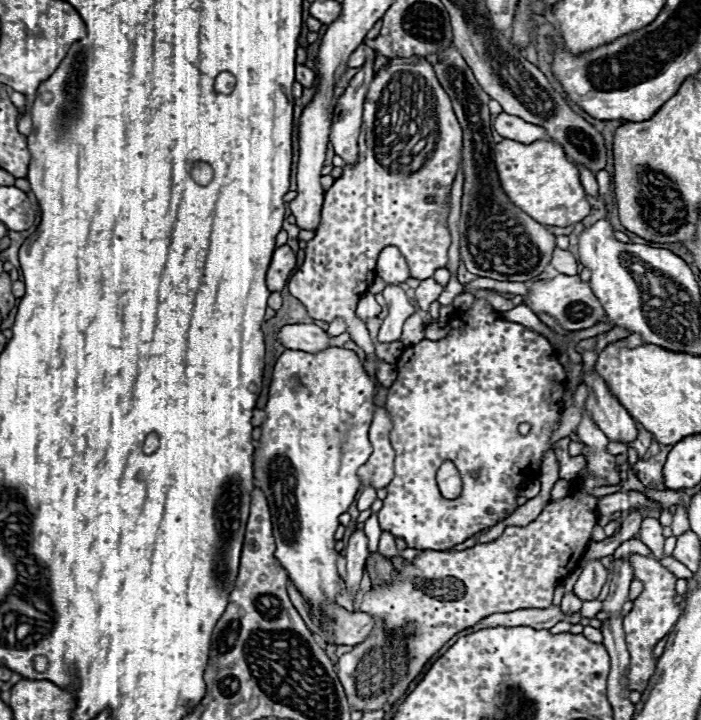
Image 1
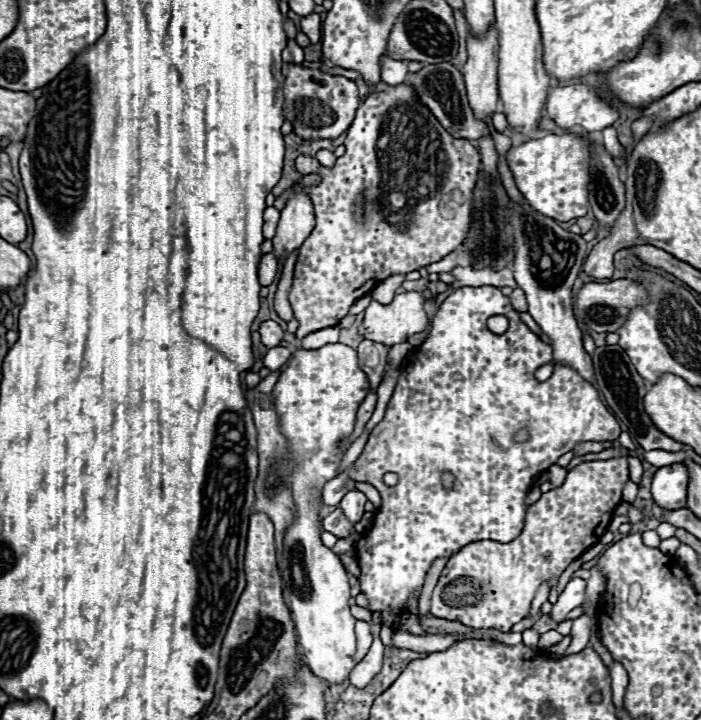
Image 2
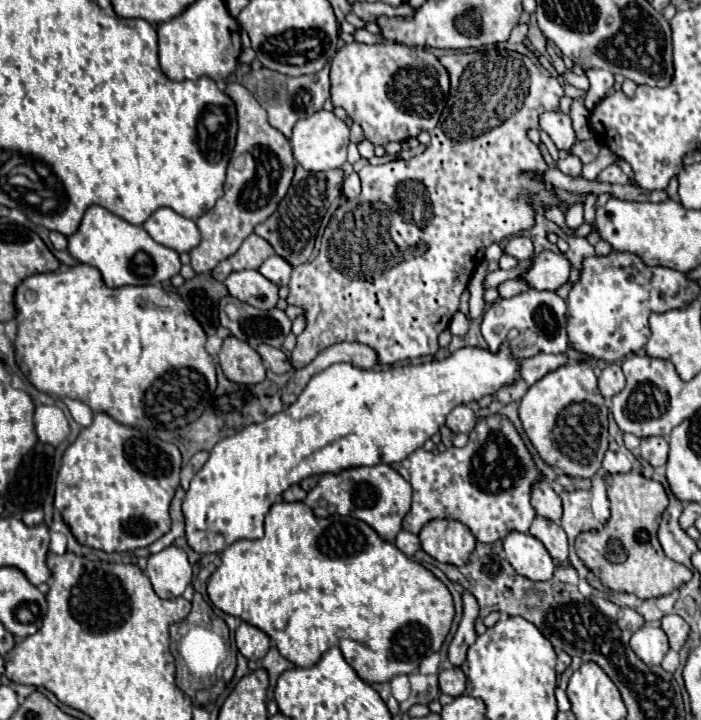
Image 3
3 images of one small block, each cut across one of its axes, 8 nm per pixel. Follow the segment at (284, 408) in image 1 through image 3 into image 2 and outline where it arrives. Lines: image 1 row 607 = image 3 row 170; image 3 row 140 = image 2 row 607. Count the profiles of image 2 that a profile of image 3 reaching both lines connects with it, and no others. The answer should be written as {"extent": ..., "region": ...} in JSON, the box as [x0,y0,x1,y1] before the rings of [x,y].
{"extent":[272,342,368,684],"region":[[[340,342],[326,344],[318,350],[296,348],[272,390],[280,432],[288,440],[296,464],[290,472],[296,520],[284,532],[284,550],[280,558],[282,584],[290,598],[298,642],[304,650],[302,658],[316,676],[330,684],[342,684],[354,668],[356,618],[350,614],[348,606],[350,584],[344,564],[320,540],[324,532],[320,518],[324,506],[322,488],[328,480],[336,478],[336,470],[346,452],[342,440],[354,432],[356,410],[364,402],[368,390],[366,374],[358,368],[356,350]]]}

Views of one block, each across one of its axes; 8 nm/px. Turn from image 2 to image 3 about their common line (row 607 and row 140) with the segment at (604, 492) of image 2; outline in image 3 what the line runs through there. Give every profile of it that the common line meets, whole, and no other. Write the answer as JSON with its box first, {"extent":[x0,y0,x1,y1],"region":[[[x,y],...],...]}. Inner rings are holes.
{"extent":[286,50,564,368],"region":[[[474,50],[474,52],[464,52],[464,54],[448,54],[448,56],[442,56],[440,62],[450,72],[450,84],[452,86],[450,86],[450,96],[448,96],[448,104],[446,104],[446,116],[442,116],[442,120],[440,120],[442,124],[438,124],[430,132],[432,142],[426,146],[426,150],[420,156],[414,156],[408,162],[406,160],[392,160],[392,162],[386,162],[382,166],[362,168],[360,170],[360,180],[362,180],[360,196],[344,202],[332,214],[330,224],[322,236],[322,246],[320,246],[318,256],[312,262],[296,266],[292,270],[290,284],[288,284],[290,292],[288,292],[286,302],[304,308],[304,318],[306,318],[306,328],[298,336],[296,348],[292,350],[292,358],[290,358],[294,368],[304,368],[322,350],[326,350],[328,346],[332,346],[336,342],[360,342],[360,344],[370,346],[378,354],[378,364],[396,364],[402,360],[436,356],[440,350],[438,334],[448,328],[450,318],[460,310],[460,296],[466,290],[474,270],[482,262],[486,248],[490,244],[500,244],[502,240],[516,236],[522,230],[530,230],[536,224],[536,210],[532,208],[532,196],[540,194],[544,190],[542,176],[550,170],[550,166],[544,162],[538,146],[530,142],[528,130],[540,128],[540,116],[544,112],[560,108],[560,100],[564,96],[562,84],[552,76],[544,76],[540,66],[536,66],[532,58],[520,56],[516,52],[506,52],[506,50],[484,50],[484,52]],[[414,184],[418,184],[424,190],[424,198],[426,198],[424,204],[428,204],[432,208],[432,212],[414,212]]]}

